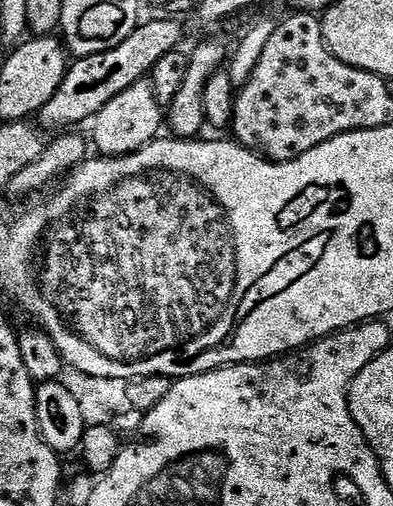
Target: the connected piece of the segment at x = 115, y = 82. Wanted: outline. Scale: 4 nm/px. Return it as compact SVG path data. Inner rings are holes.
M161 16L155 22L143 21L136 29L130 33L128 40L120 40L120 44L116 44L116 48L112 48L108 52L100 52L92 56L84 56L83 58L74 58L69 63L66 71L66 79L60 84L60 88L56 88L56 96L52 96L52 100L48 100L48 104L44 104L44 108L38 111L36 122L43 131L58 130L54 132L62 132L67 128L78 128L81 122L89 123L104 108L104 104L108 104L108 100L112 100L120 92L124 92L124 88L132 88L132 84L143 81L153 70L156 64L160 64L160 59L168 56L168 52L179 49L182 42L182 26L177 17Z

